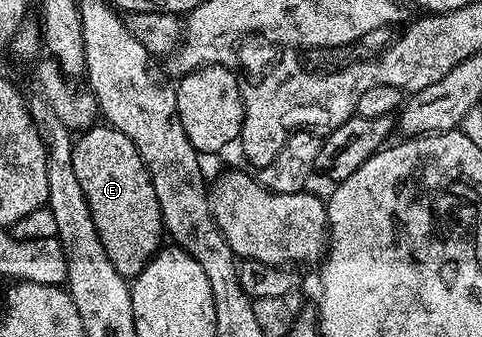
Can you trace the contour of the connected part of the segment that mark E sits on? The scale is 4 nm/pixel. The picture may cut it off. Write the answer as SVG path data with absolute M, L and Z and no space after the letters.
M98 123L79 137L82 138L74 141L72 167L76 167L76 179L84 187L100 243L104 243L104 251L121 277L136 278L164 241L162 212L150 172L140 159L134 141L119 129Z

